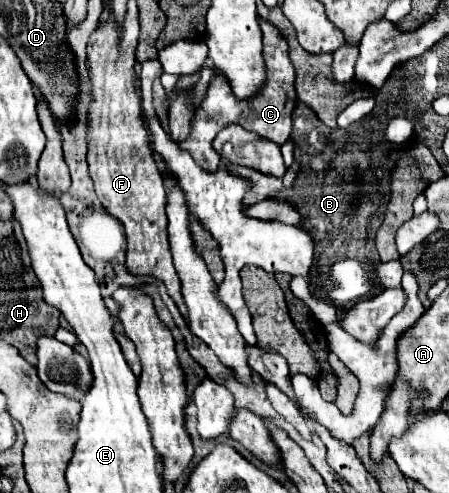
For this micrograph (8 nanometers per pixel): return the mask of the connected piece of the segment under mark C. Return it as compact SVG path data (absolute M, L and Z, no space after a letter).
M259 18L259 26L263 32L263 58L265 58L267 80L263 82L261 90L255 94L257 98L239 100L233 94L225 74L217 72L215 78L209 82L205 98L193 110L189 138L179 142L179 146L183 150L187 150L191 154L191 158L207 172L215 172L219 168L221 157L215 152L211 143L213 138L229 124L239 124L245 130L255 132L261 138L267 138L275 144L285 144L291 134L291 112L297 104L297 94L295 94L295 86L293 86L295 84L295 68L289 58L289 44L265 18Z

